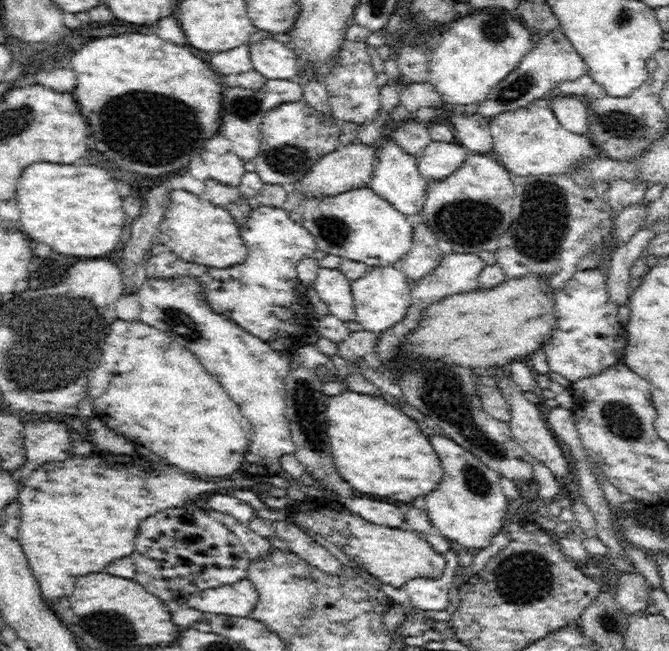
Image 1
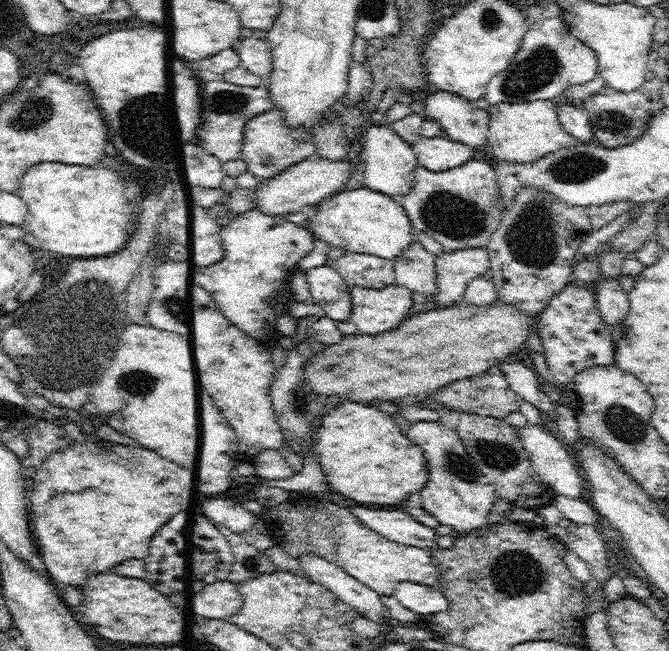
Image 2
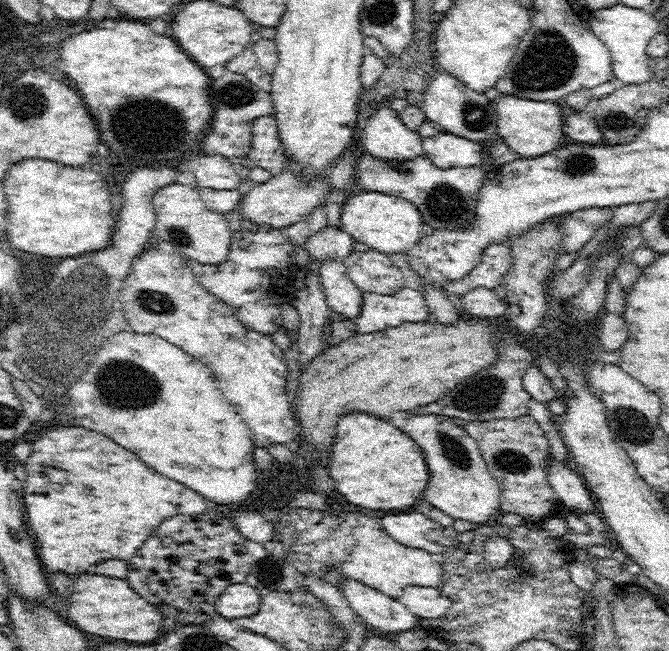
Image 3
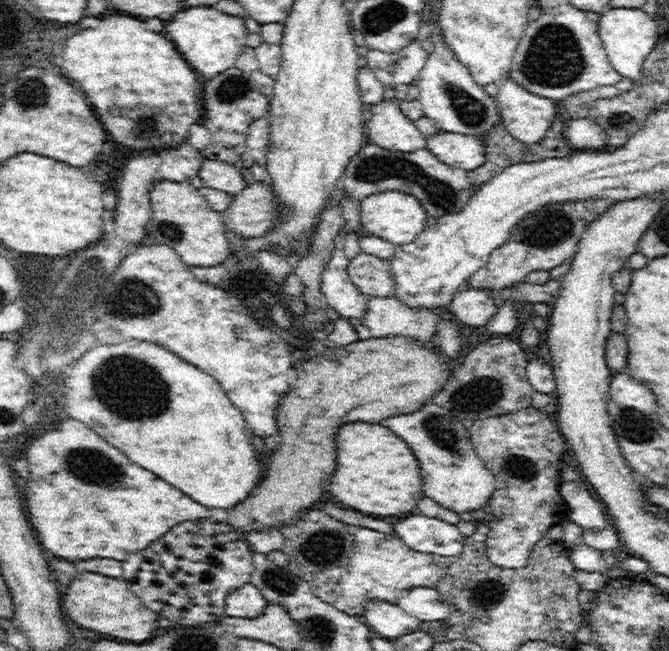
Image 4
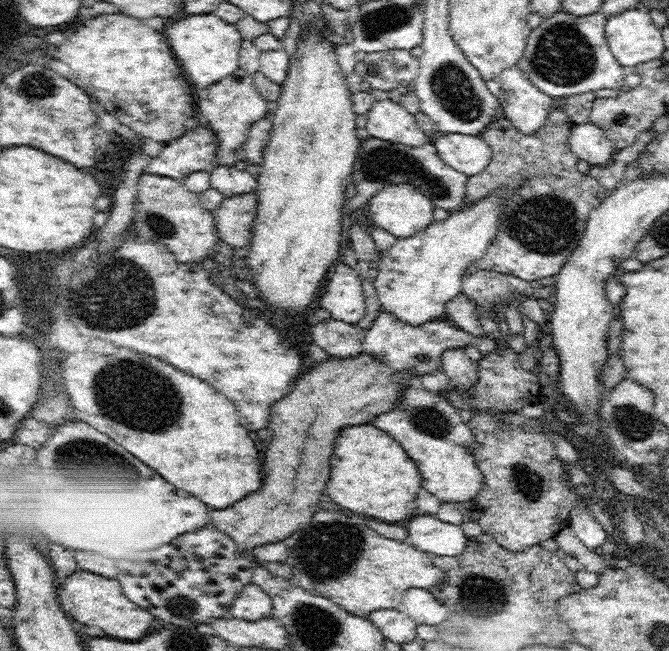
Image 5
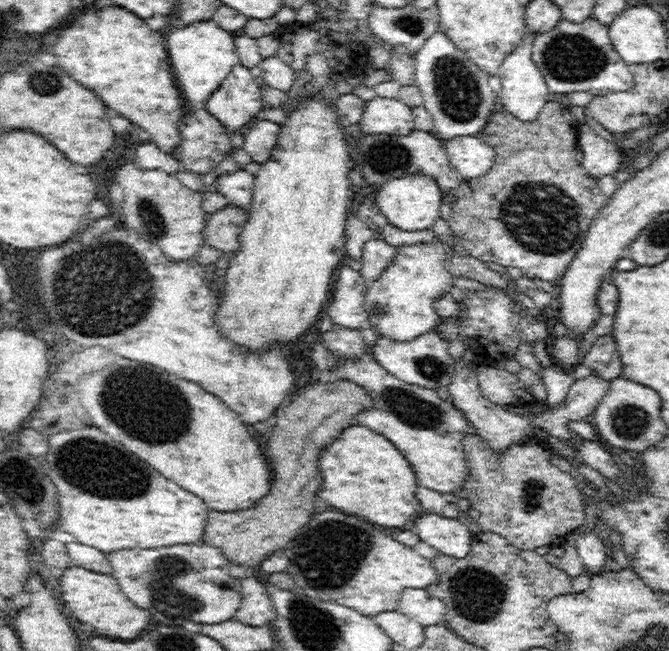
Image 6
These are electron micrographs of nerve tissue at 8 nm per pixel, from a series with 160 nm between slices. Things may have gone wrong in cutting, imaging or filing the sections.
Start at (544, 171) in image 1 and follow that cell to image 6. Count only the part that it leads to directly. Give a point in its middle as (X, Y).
(524, 92)

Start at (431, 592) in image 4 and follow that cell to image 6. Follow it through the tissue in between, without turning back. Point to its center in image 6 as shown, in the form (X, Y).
(420, 605)

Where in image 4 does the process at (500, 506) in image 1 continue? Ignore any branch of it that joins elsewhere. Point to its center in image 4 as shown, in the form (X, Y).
(454, 476)

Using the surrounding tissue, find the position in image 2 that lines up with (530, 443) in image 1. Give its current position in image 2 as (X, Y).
(525, 443)

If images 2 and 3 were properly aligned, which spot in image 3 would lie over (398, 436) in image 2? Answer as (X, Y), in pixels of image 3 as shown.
(406, 436)

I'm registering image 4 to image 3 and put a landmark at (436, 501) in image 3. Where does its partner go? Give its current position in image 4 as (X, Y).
(436, 501)

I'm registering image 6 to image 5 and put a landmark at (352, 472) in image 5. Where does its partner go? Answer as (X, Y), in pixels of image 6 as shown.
(352, 472)

